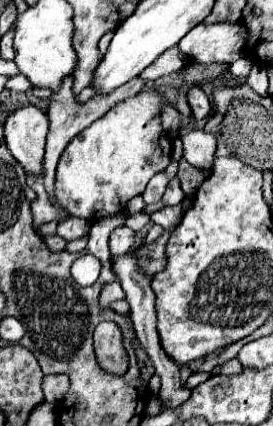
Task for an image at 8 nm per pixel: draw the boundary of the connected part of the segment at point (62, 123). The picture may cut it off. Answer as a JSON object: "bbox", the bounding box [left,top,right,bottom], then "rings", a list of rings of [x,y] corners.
{"bbox":[43,78,145,208],"rings":[[[65,78],[61,90],[55,92],[55,94],[51,96],[51,106],[49,106],[49,114],[47,114],[47,116],[49,116],[49,136],[47,136],[45,158],[43,158],[43,180],[45,180],[45,190],[47,190],[51,202],[53,202],[57,208],[59,208],[59,204],[57,204],[57,200],[55,200],[55,194],[53,194],[53,182],[55,182],[57,162],[59,162],[63,150],[67,148],[67,144],[69,144],[69,142],[71,142],[71,140],[73,140],[81,130],[85,130],[89,124],[93,124],[93,122],[99,120],[105,112],[109,112],[111,106],[115,106],[115,104],[127,100],[127,98],[137,96],[137,94],[141,92],[143,86],[145,86],[145,80],[141,80],[141,78],[133,78],[133,80],[129,80],[125,86],[119,86],[117,90],[113,90],[113,94],[95,96],[95,98],[91,98],[89,102],[79,104],[79,102],[75,100],[73,90],[71,90],[71,88],[73,88],[73,78]]]}

